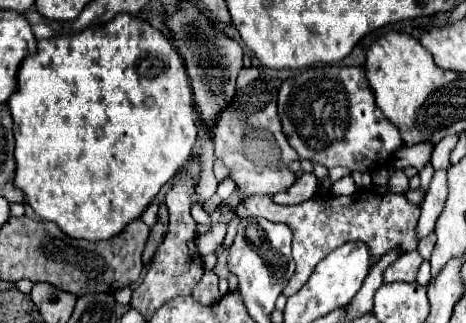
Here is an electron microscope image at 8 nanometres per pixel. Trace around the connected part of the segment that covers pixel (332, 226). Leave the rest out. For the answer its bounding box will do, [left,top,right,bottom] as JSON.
[233,190,421,296]

